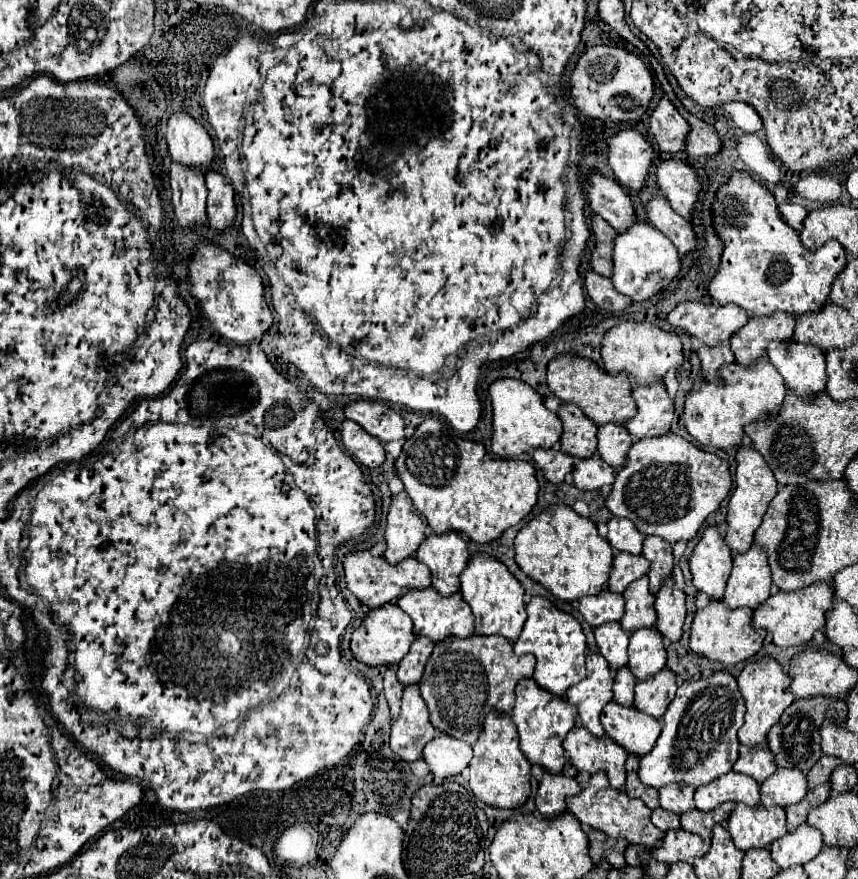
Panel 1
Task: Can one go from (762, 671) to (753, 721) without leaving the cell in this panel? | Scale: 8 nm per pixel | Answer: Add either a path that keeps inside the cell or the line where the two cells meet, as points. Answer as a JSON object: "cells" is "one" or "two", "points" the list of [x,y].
{"cells":"one","points":[[750,706]]}

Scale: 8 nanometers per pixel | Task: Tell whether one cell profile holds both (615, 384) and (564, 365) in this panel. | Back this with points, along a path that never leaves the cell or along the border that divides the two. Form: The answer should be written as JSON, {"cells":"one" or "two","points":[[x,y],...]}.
{"cells":"one","points":[[591,374]]}

